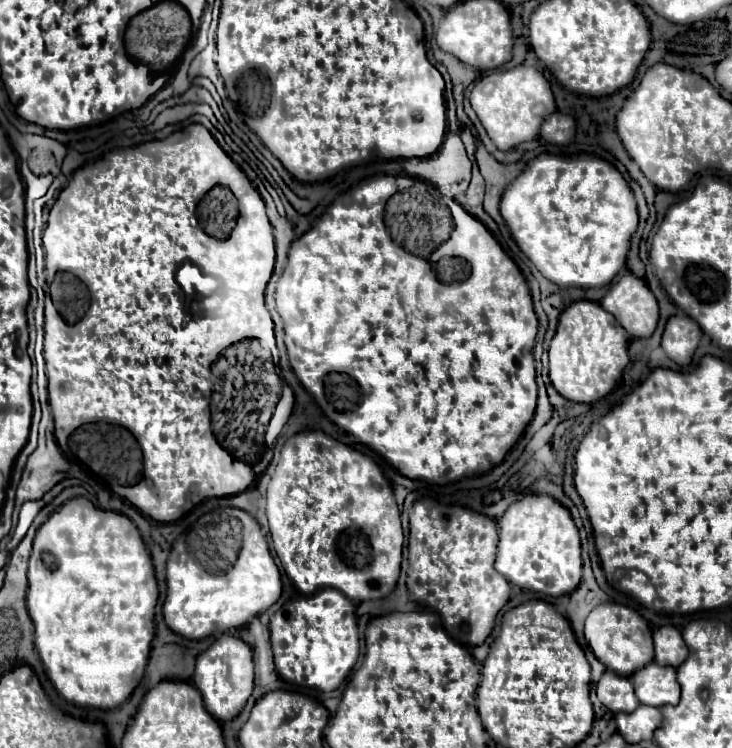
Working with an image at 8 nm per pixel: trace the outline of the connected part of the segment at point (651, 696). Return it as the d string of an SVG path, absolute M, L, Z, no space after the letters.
M651 661L643 669L633 673L635 695L643 705L661 707L679 703L679 683L673 667L663 667Z

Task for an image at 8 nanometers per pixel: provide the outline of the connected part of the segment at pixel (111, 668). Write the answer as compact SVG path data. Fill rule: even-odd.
M75 497L61 505L37 531L27 577L27 610L35 625L35 649L55 689L75 705L97 709L119 707L143 677L155 629L155 603L159 597L151 555L137 527L125 515L97 509L89 499ZM45 555L51 555L53 561L45 561Z

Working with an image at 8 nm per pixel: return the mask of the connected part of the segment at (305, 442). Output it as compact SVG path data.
M307 431L289 437L267 487L267 519L273 549L285 573L303 595L311 596L323 587L333 587L351 601L367 601L383 599L395 589L403 555L399 509L391 483L367 455L343 445L323 431Z

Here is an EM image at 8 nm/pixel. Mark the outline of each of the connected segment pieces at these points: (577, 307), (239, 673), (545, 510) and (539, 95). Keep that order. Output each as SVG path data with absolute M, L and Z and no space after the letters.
M575 301L561 315L555 337L549 345L549 379L553 387L569 401L595 403L617 385L625 365L629 337L621 323L599 303Z
M231 635L219 637L207 651L203 651L197 657L195 663L195 675L193 685L203 695L205 709L217 719L217 721L231 721L239 715L243 705L253 693L253 659L251 659L251 647Z
M525 495L515 501L499 525L499 551L495 569L525 591L539 591L551 597L571 593L581 581L581 541L571 513L549 495Z
M519 65L507 71L495 71L475 83L469 93L473 111L485 127L489 139L497 149L507 151L519 143L531 141L539 135L539 127L555 111L555 99L540 68Z

